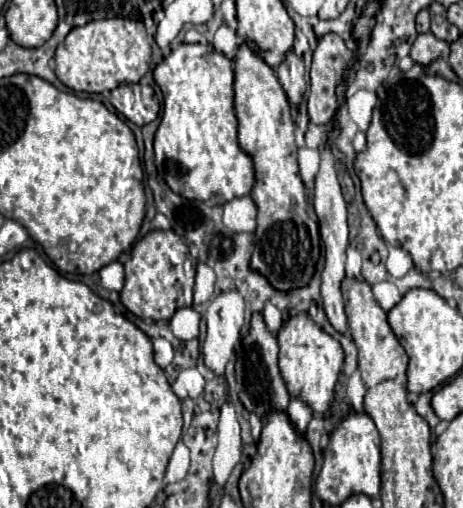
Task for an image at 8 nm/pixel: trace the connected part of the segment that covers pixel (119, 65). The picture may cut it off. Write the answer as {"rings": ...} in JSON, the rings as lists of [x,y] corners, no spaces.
{"rings":[[[96,19],[92,23],[86,23],[84,27],[74,27],[64,43],[56,49],[56,77],[72,91],[76,93],[102,93],[102,91],[112,91],[122,83],[138,83],[142,75],[150,69],[152,61],[152,40],[142,21],[132,21],[132,19]]]}

